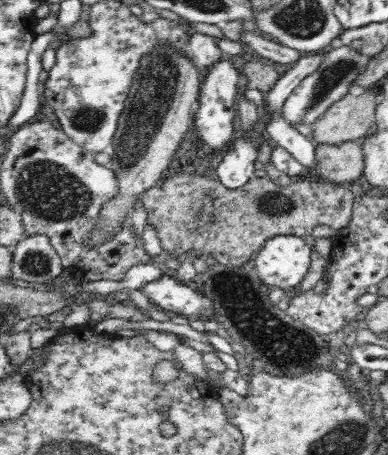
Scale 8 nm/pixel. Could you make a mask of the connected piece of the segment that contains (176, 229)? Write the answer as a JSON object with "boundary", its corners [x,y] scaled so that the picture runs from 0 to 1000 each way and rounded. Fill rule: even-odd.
{"boundary":[[[479,380],[454,382],[448,391],[428,396],[423,404],[412,404],[410,400],[402,409],[371,420],[363,442],[371,446],[371,459],[376,459],[379,488],[397,495],[407,523],[412,523],[418,549],[423,547],[423,552],[433,554],[438,565],[459,567],[459,563],[500,556],[505,565],[526,567],[526,558],[544,558],[552,567],[557,567],[557,571],[567,571],[572,580],[588,580],[588,585],[619,585],[619,580],[639,578],[639,571],[655,565],[655,560],[675,545],[680,532],[686,532],[693,523],[724,514],[765,514],[776,521],[786,514],[804,514],[804,508],[820,495],[840,495],[869,508],[897,497],[910,464],[910,437],[907,420],[902,420],[897,407],[856,402],[827,393],[807,393],[794,387],[784,387],[773,398],[750,402],[740,411],[709,404],[696,398],[693,391],[665,391],[652,387],[634,404],[629,404],[629,409],[619,409],[616,415],[598,418],[582,413],[567,398],[552,398],[549,393],[541,393],[541,389],[526,387],[526,382],[490,385],[487,380]]]}

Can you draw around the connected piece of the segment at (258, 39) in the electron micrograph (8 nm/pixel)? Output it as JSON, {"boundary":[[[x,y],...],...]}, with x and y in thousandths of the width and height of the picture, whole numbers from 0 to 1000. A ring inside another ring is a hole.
{"boundary":[[[660,68],[619,70],[619,95],[639,95],[652,105],[662,127],[691,127],[716,141],[753,145],[781,119],[763,108],[732,101],[706,86],[686,86]]]}

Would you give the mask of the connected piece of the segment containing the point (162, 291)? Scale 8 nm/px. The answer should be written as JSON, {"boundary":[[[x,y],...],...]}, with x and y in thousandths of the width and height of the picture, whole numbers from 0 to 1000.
{"boundary":[[[418,604],[361,635],[381,659],[459,692],[531,701],[552,690],[546,657],[492,626],[454,620],[436,607]]]}

